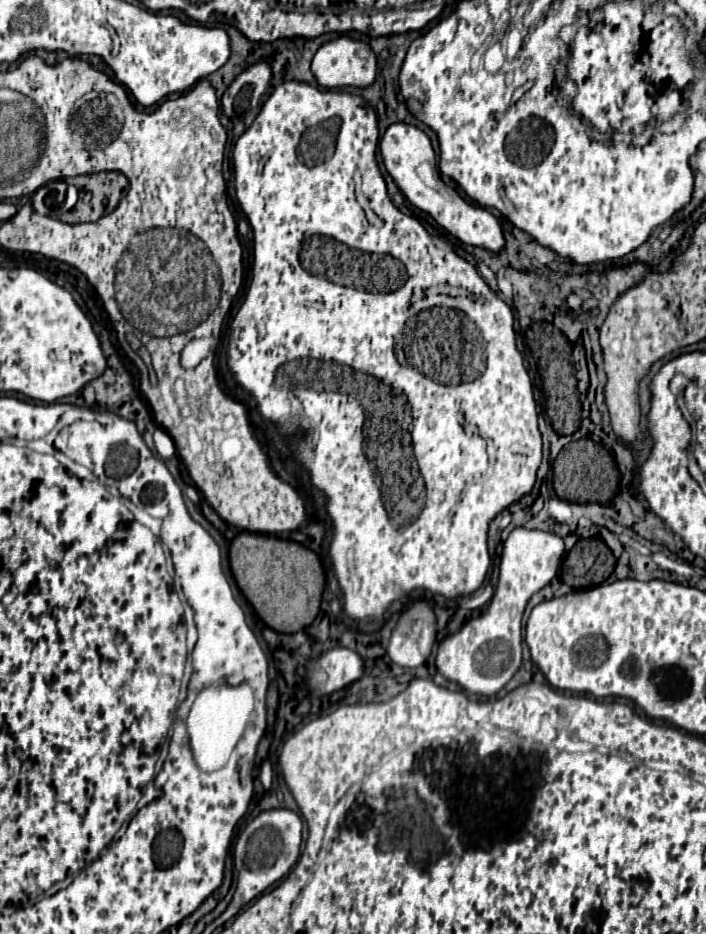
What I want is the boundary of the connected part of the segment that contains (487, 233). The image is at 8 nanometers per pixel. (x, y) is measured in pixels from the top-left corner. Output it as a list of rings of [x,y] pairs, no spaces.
[[[407,123],[389,125],[385,135],[381,137],[379,151],[387,173],[393,177],[393,181],[411,205],[429,213],[443,229],[447,229],[465,245],[481,247],[491,253],[501,253],[505,249],[505,239],[497,217],[487,209],[477,209],[475,205],[465,201],[453,187],[441,181],[441,175],[435,165],[435,151],[431,147],[429,137],[421,129]]]

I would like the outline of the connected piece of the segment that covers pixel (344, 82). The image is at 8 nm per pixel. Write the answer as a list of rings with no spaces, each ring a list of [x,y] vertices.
[[[339,37],[319,47],[319,51],[313,57],[311,71],[317,79],[317,83],[325,89],[339,89],[339,87],[359,87],[365,89],[373,85],[375,73],[377,73],[377,59],[371,47],[365,41]]]

